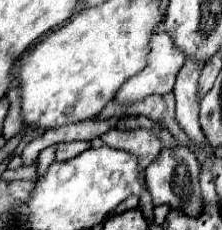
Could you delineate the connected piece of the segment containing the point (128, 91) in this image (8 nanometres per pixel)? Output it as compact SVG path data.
M159 31L151 41L151 53L147 57L147 67L133 75L123 87L117 91L115 101L119 103L133 103L141 101L153 93L169 93L173 91L175 77L185 63L183 51L173 43L167 31Z

